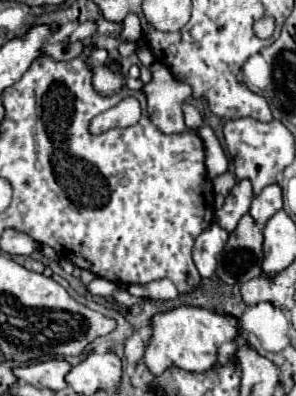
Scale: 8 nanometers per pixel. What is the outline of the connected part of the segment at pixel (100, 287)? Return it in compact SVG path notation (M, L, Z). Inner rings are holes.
M95 278L91 284L87 284L87 290L95 296L111 296L115 292L115 288L117 288L115 282L109 282L103 278Z

